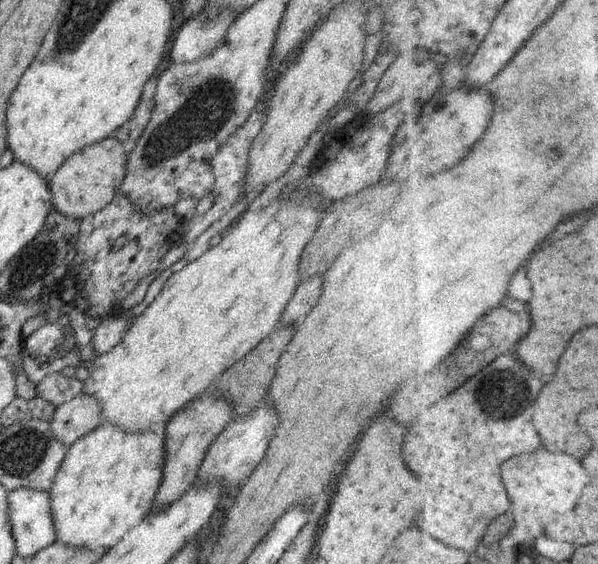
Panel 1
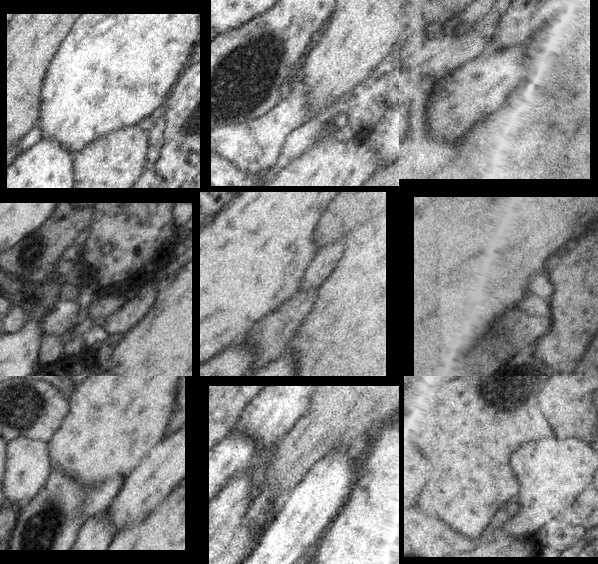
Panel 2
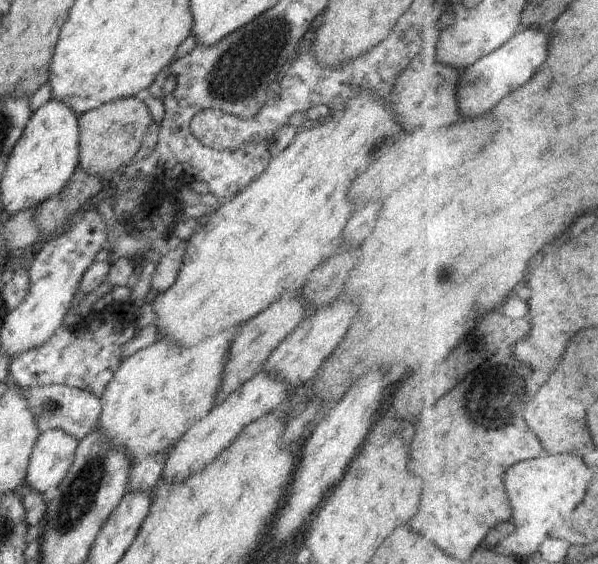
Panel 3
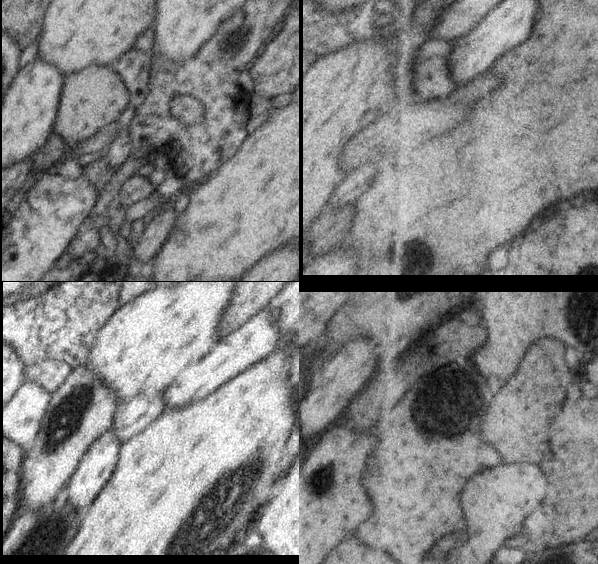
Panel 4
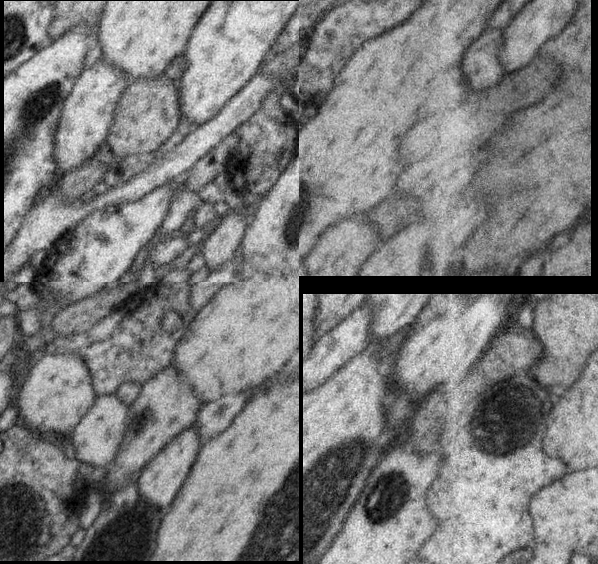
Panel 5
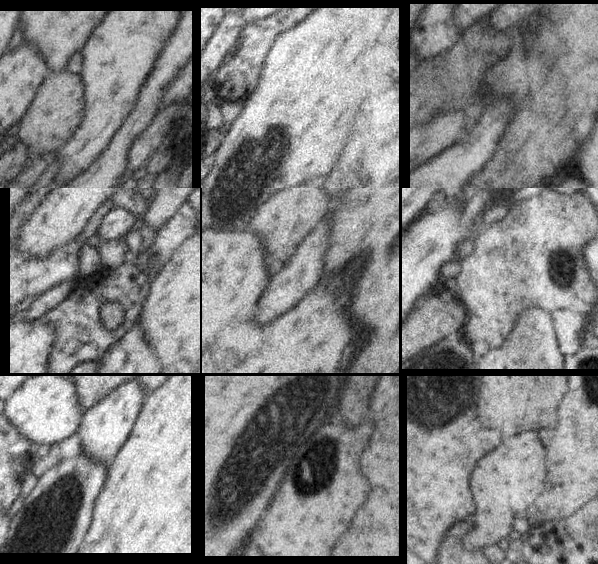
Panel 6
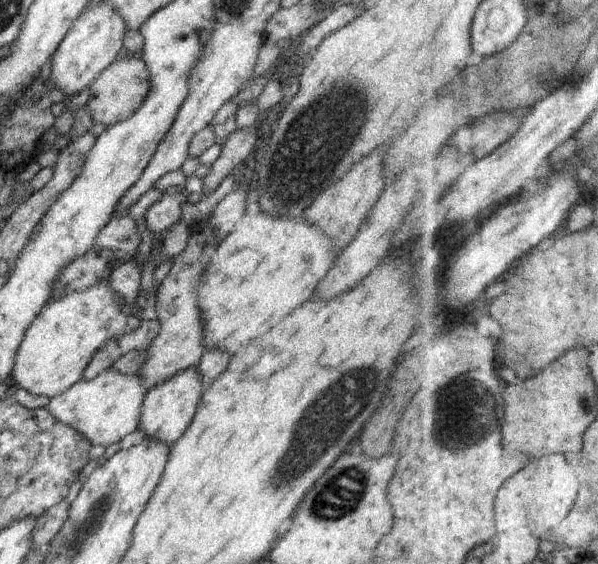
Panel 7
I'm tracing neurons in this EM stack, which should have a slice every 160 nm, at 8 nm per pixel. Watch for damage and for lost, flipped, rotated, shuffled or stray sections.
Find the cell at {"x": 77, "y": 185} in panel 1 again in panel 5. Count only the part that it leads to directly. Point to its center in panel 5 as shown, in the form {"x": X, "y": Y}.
{"x": 148, "y": 114}

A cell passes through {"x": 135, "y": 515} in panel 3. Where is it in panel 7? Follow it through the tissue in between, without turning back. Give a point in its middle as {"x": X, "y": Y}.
{"x": 168, "y": 410}

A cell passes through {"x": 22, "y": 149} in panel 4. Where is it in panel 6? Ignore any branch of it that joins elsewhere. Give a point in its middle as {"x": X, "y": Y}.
{"x": 14, "y": 81}

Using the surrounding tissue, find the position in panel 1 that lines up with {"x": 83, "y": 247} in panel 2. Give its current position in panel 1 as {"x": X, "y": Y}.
{"x": 81, "y": 247}

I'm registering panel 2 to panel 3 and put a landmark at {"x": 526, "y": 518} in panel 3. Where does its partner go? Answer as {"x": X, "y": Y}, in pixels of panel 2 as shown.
{"x": 533, "y": 504}

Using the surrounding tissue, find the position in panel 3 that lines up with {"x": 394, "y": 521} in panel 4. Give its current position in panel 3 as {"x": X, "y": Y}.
{"x": 439, "y": 518}

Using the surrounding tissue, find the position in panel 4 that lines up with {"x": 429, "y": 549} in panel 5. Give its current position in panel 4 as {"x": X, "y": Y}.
{"x": 357, "y": 535}

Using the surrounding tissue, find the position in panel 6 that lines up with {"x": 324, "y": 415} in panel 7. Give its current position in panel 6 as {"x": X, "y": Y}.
{"x": 287, "y": 396}

